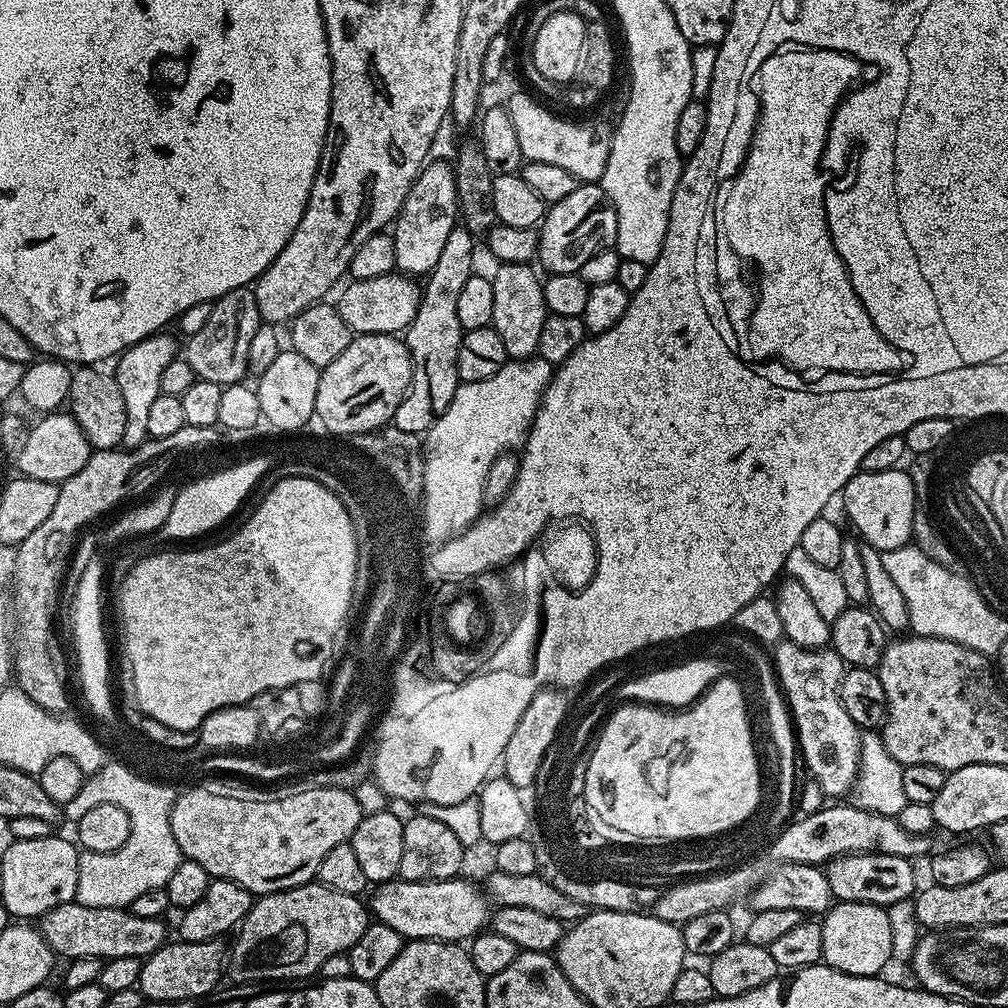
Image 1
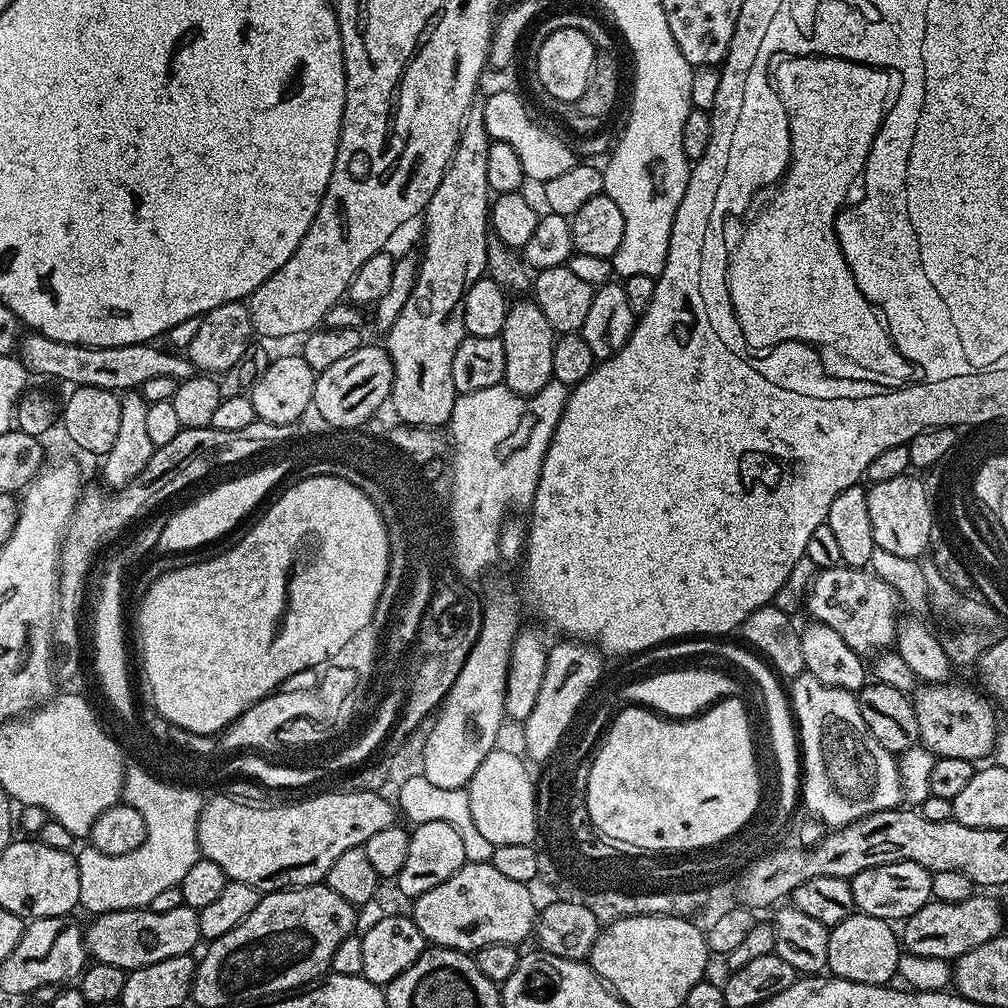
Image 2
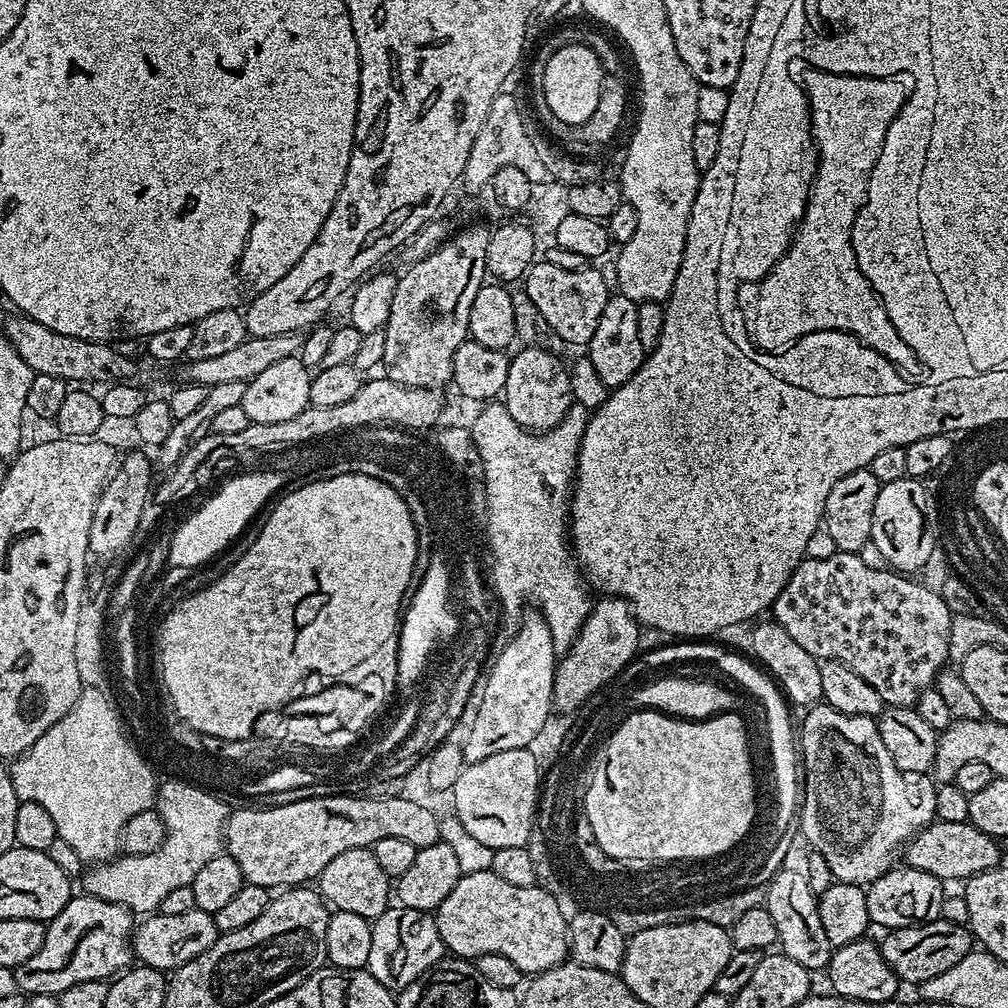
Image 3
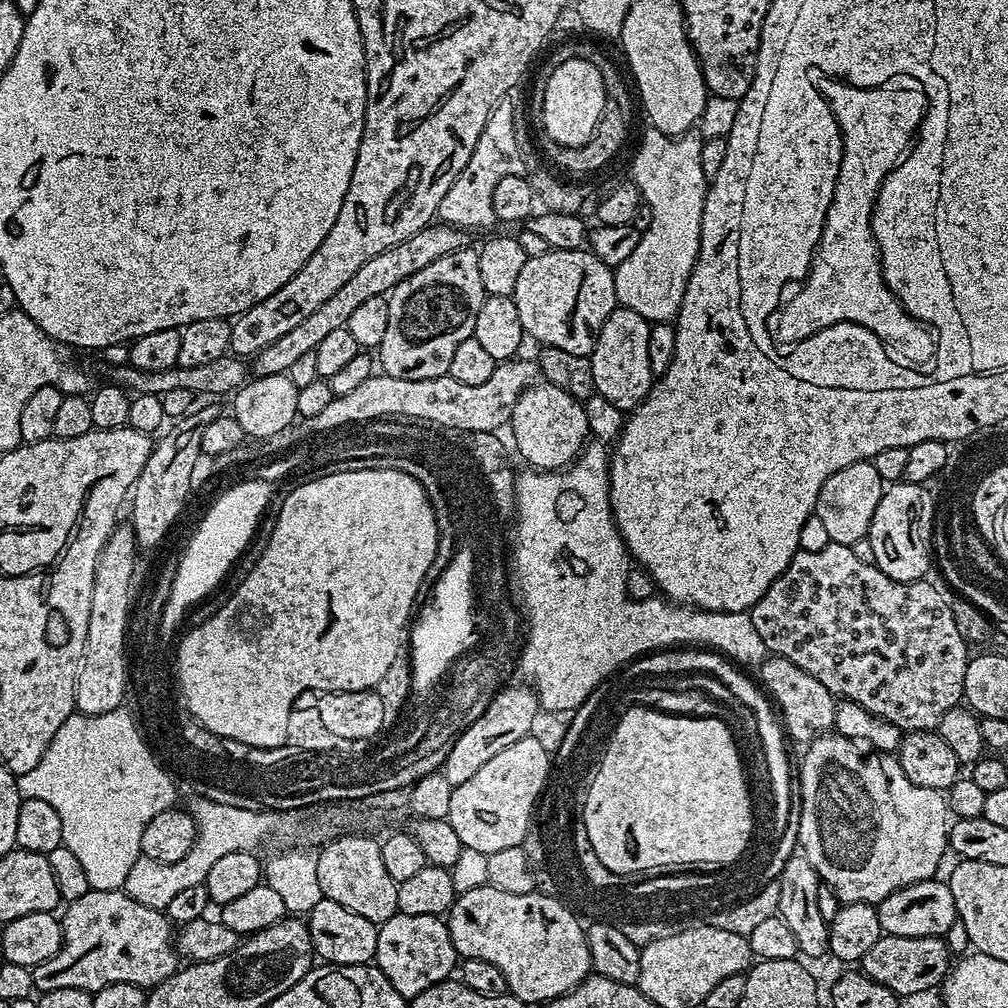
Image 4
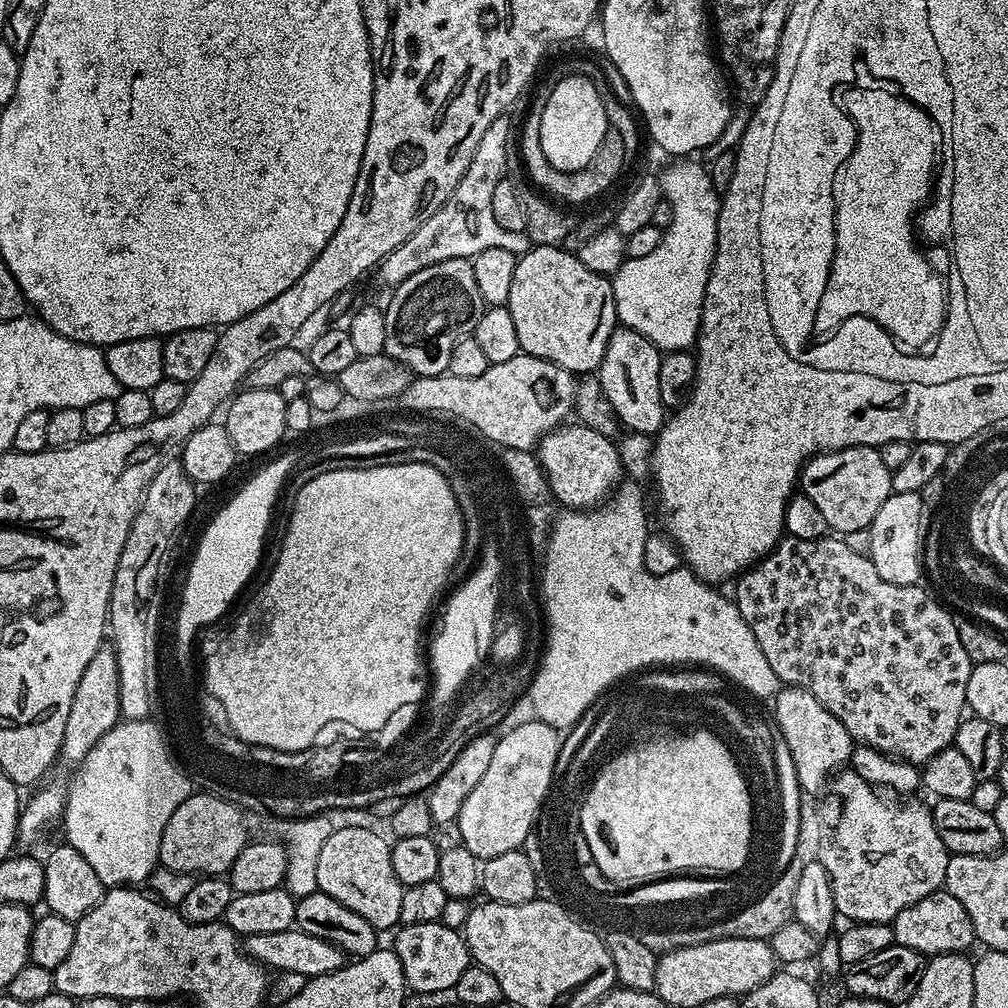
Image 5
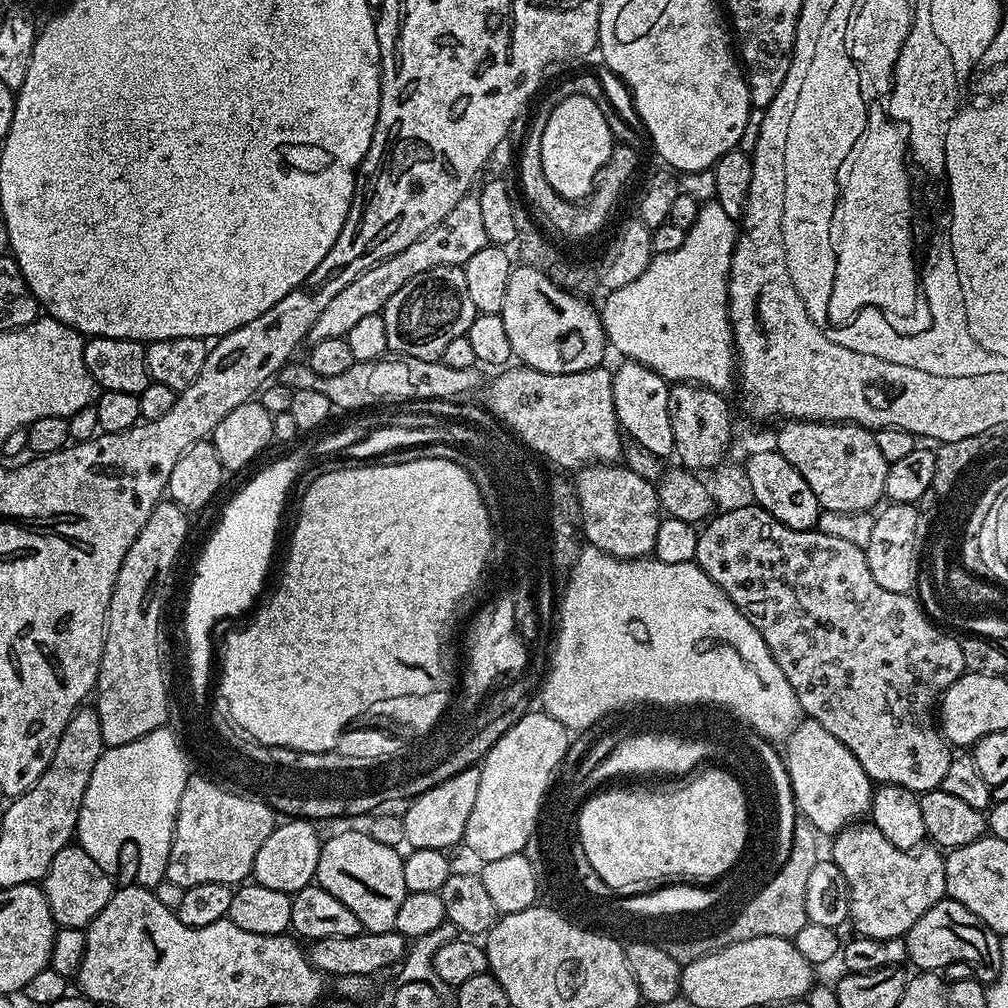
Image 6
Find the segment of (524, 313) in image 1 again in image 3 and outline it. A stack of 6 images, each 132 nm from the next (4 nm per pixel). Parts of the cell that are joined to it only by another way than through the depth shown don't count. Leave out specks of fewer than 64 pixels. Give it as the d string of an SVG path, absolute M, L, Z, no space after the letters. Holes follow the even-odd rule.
M524 346L519 350L521 352L510 359L510 374L506 374L502 403L518 426L543 434L556 428L574 403L570 394L568 368L557 353L547 352L544 348Z

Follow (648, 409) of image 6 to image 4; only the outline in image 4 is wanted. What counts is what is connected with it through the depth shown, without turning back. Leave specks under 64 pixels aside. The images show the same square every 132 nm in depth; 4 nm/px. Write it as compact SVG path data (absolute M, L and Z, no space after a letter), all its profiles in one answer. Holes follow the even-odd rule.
M619 306L613 310L610 318L606 318L606 322L602 322L602 330L598 334L596 345L590 357L594 370L594 386L598 395L606 398L606 402L610 402L616 408L621 410L636 408L648 397L648 391L652 388L654 377L650 370L649 359L651 328L652 324L646 318L642 318L642 314L634 314L634 310Z

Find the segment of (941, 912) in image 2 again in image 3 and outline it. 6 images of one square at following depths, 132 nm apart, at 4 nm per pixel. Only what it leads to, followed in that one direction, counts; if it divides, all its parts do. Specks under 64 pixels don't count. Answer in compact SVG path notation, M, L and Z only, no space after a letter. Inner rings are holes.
M935 920L929 924L915 924L909 928L893 928L883 933L884 940L879 941L880 953L890 966L890 970L896 972L896 976L905 985L919 986L930 978L938 978L938 974L943 974L945 970L950 970L950 966L962 962L966 954L973 951L974 937L965 925L955 924L949 920Z

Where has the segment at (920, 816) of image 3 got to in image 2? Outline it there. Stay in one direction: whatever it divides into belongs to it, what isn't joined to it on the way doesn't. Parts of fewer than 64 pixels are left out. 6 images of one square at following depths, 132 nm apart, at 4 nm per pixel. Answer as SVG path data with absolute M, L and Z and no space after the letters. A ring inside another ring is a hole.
M801 674L791 681L790 705L798 729L799 751L802 753L802 804L813 817L829 829L837 829L866 818L876 811L895 808L901 803L898 760L870 734L866 722L862 722L857 693L847 692L818 682L818 678Z

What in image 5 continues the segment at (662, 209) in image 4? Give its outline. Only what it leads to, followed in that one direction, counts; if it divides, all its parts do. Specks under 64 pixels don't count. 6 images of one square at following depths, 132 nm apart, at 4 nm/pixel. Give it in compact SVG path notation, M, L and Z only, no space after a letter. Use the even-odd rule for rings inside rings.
M692 158L677 159L664 173L659 173L660 190L663 199L674 206L674 219L670 221L668 228L663 229L662 242L658 242L658 247L650 255L646 258L625 259L624 265L610 278L617 321L623 327L650 338L652 345L665 353L683 352L695 345L696 336L700 333L706 282L710 278L712 263L716 257L721 193L716 191L711 171L703 163L695 164L694 161Z

